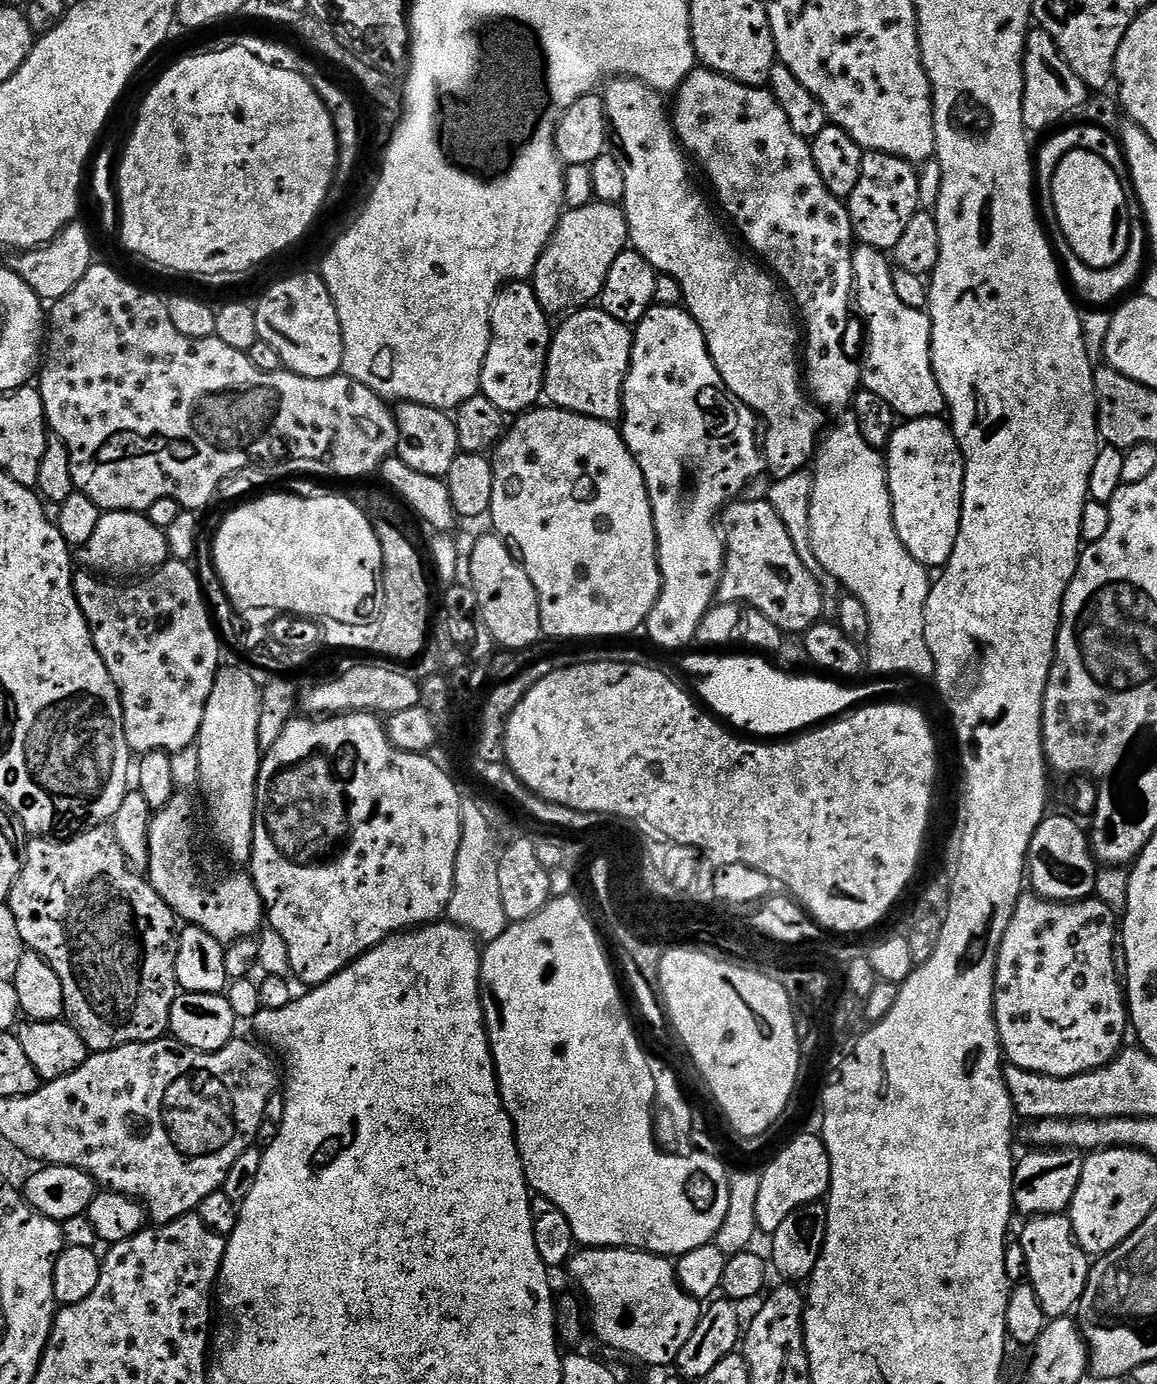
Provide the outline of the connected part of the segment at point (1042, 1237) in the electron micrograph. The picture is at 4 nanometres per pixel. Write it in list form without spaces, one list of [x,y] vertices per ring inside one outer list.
[[[1067,1215],[1033,1216],[1027,1223],[1018,1237],[1020,1249],[1026,1254],[1027,1283],[1032,1285],[1034,1294],[1038,1294],[1038,1306],[1042,1306],[1045,1317],[1069,1315],[1084,1293],[1090,1257],[1080,1249]]]

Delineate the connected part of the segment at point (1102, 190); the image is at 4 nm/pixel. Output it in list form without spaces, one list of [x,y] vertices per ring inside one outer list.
[[[1086,148],[1067,152],[1052,176],[1050,195],[1052,212],[1060,223],[1059,235],[1065,236],[1076,257],[1091,268],[1109,268],[1122,258],[1128,248],[1130,216],[1124,211],[1128,208],[1128,200],[1130,204],[1130,196],[1126,185],[1120,181],[1118,174],[1114,174],[1107,160]]]

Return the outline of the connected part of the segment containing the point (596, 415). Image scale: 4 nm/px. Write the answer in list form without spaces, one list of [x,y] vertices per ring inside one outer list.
[[[599,306],[581,307],[561,320],[564,321],[560,325],[556,324],[551,333],[552,342],[545,363],[543,395],[546,400],[548,398],[547,403],[595,420],[615,421],[622,412],[624,379],[628,377],[628,367],[632,361],[633,329]]]

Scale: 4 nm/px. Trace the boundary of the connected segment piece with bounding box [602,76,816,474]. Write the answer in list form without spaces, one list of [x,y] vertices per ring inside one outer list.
[[[632,76],[609,79],[603,88],[604,118],[610,129],[611,143],[612,140],[616,143],[622,175],[626,177],[622,207],[628,219],[631,247],[646,258],[657,273],[674,277],[678,286],[682,286],[683,307],[692,315],[694,322],[698,322],[725,389],[741,405],[744,403],[750,411],[757,412],[764,419],[762,460],[766,468],[776,472],[774,474],[801,471],[809,463],[814,450],[812,442],[816,438],[816,420],[808,409],[810,400],[802,383],[802,332],[785,289],[763,263],[757,262],[751,255],[743,256],[736,249],[737,241],[732,241],[716,221],[713,205],[708,205],[703,194],[696,192],[692,172],[688,169],[689,157],[676,138],[669,109],[664,109],[665,97]]]

